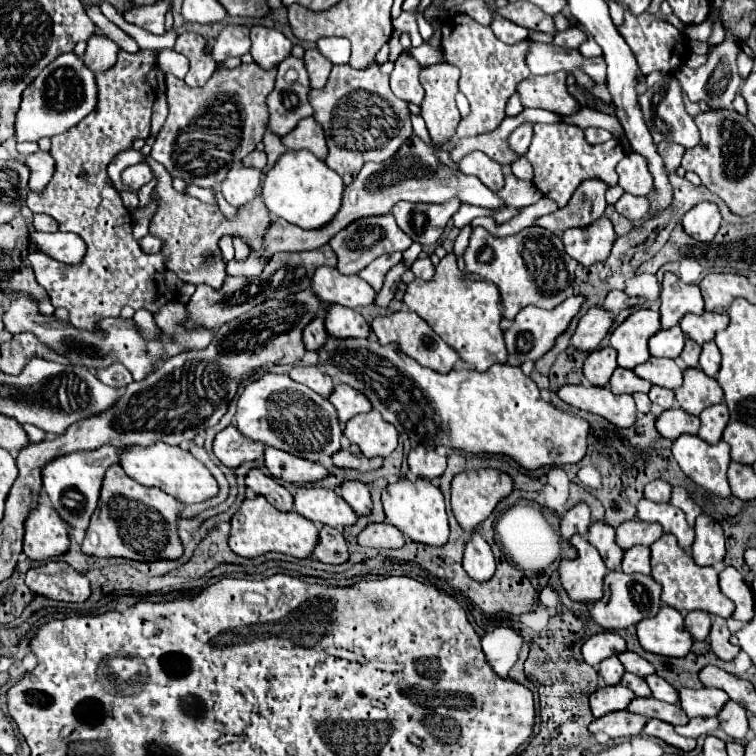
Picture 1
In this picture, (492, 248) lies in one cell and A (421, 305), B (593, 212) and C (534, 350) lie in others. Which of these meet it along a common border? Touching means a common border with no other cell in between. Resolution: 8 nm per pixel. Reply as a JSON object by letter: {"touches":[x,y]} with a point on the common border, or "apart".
{"A":{"touches":[499,293]},"B":{"touches":[547,229]},"C":{"touches":[542,307]}}

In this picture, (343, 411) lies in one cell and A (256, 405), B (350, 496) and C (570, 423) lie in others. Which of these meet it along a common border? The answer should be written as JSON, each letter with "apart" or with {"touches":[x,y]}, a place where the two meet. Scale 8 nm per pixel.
{"A":{"touches":[335,411]},"B":"apart","C":{"touches":[356,390]}}

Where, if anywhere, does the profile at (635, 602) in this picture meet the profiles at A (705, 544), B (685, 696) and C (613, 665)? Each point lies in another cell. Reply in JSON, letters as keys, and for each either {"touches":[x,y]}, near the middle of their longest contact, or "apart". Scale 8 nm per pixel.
{"A":"apart","B":"apart","C":"apart"}

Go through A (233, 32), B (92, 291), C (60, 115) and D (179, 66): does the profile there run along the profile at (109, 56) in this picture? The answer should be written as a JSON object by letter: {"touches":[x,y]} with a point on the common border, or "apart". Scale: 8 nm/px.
{"A":"apart","B":{"touches":[111,66]},"C":{"touches":[86,67]},"D":"apart"}

